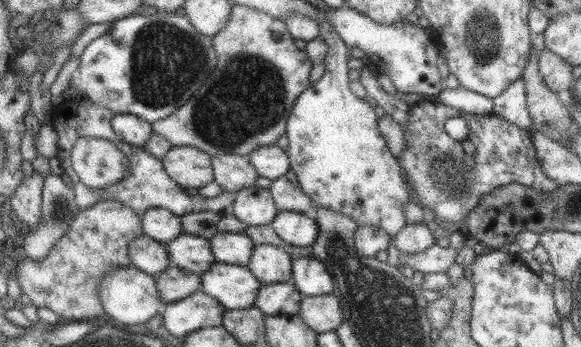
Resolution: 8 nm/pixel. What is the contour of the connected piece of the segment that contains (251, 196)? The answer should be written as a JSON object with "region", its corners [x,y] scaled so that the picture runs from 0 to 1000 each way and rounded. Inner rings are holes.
{"region":[[[432,533],[404,556],[394,611],[423,651],[463,646],[480,611],[461,542]]]}

